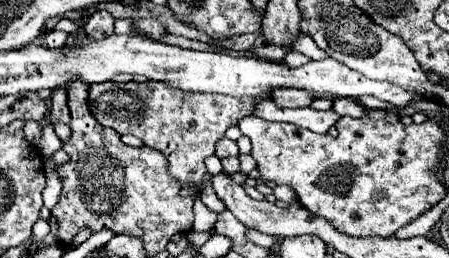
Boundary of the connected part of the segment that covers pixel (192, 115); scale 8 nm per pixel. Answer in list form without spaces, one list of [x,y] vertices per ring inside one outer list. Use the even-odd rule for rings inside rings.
[[[113,82],[91,84],[89,108],[97,122],[117,130],[119,134],[133,134],[143,140],[145,146],[159,150],[167,162],[167,172],[183,182],[195,186],[199,192],[205,188],[205,156],[215,152],[215,142],[225,136],[225,130],[237,124],[241,118],[251,116],[259,100],[269,100],[271,94],[233,98],[217,92],[181,92],[169,86],[147,88],[139,86],[135,90],[117,88]]]

